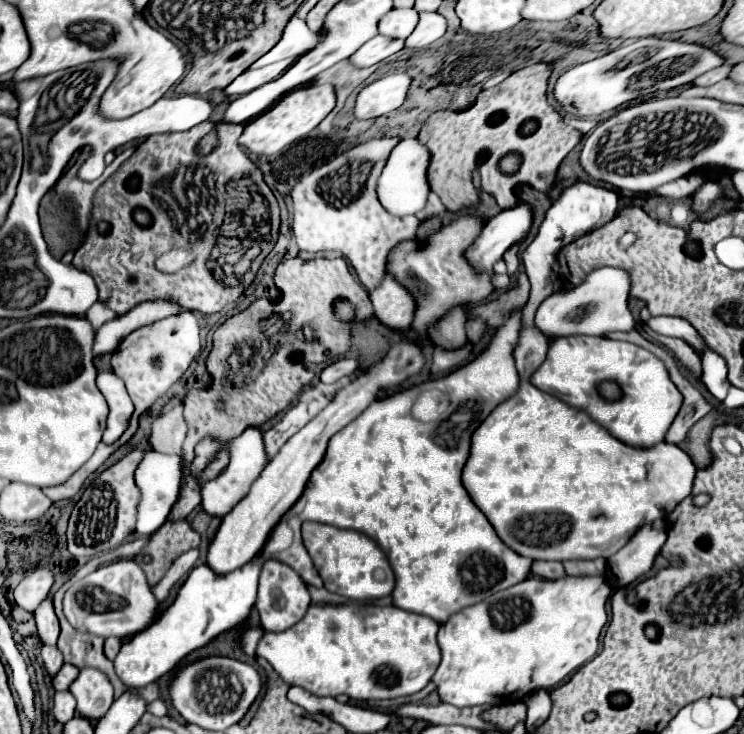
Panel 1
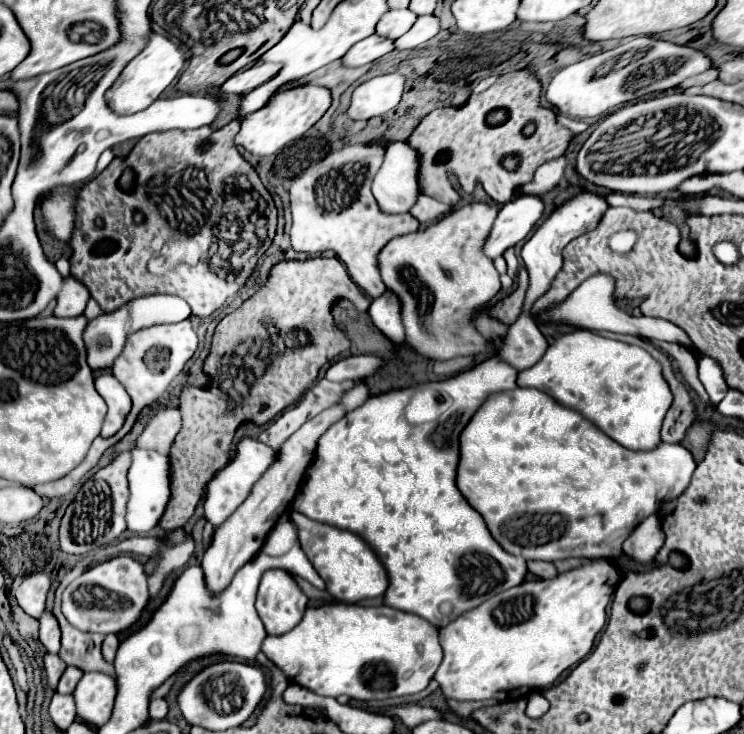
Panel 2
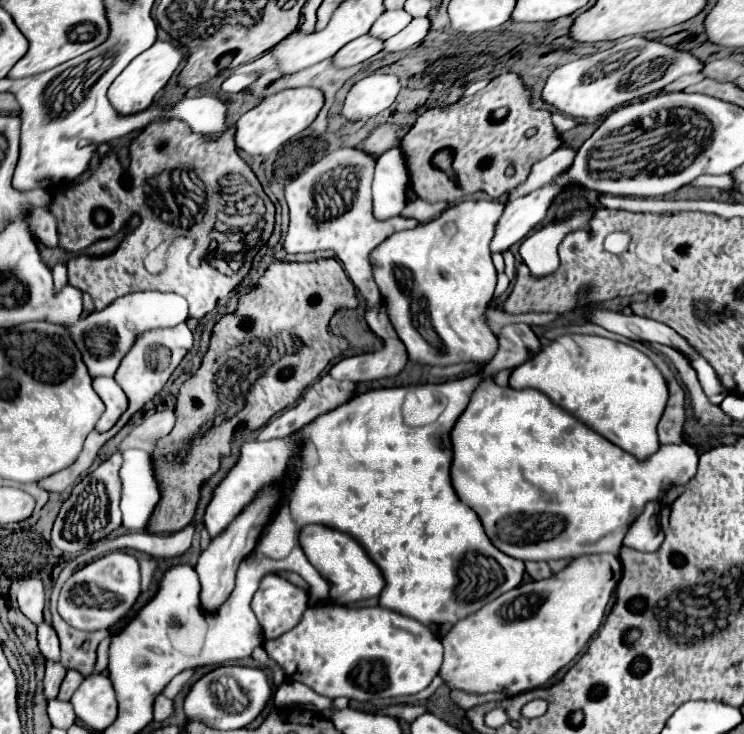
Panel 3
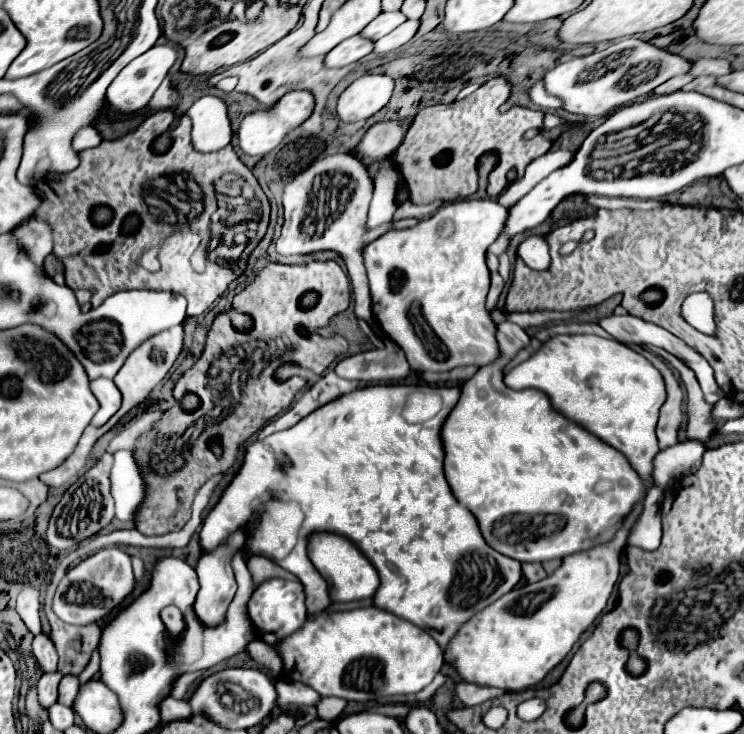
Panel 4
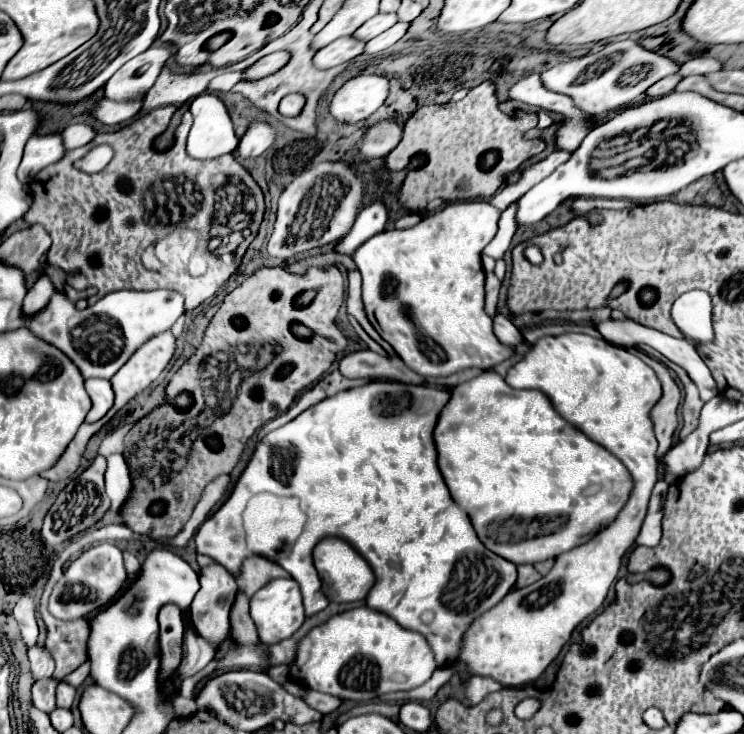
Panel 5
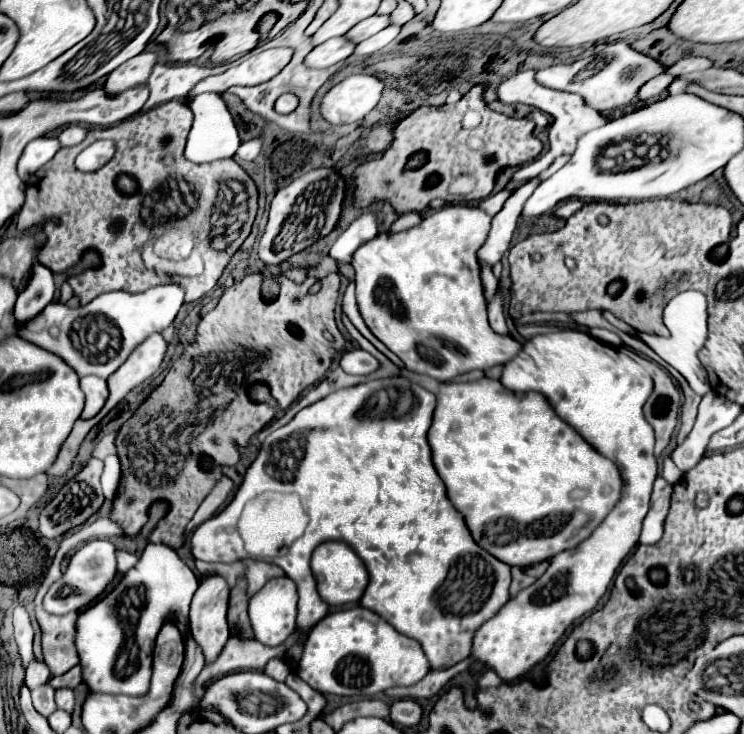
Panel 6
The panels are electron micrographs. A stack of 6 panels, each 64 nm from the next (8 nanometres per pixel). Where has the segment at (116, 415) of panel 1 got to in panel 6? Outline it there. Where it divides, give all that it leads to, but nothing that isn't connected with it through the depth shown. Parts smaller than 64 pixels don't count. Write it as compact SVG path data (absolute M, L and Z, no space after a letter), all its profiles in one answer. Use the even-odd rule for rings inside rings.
M84 376L80 380L80 386L86 394L86 406L84 406L84 412L82 412L82 418L90 420L94 418L106 404L110 392L108 392L108 384L104 378L98 378L98 376Z

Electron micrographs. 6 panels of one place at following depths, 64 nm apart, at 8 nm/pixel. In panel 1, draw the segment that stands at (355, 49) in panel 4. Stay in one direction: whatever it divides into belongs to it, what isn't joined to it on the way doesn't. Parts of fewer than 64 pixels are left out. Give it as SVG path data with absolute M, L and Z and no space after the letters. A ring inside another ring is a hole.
M376 36L376 38L368 40L368 44L362 46L356 54L352 54L350 62L356 64L356 66L360 66L360 68L368 68L368 66L378 64L378 62L386 60L388 56L400 52L402 48L404 48L404 40Z

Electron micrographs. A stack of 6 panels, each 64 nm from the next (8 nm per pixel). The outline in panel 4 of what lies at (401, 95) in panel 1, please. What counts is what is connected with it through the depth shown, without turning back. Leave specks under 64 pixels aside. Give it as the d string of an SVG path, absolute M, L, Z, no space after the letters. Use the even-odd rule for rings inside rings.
M364 74L354 80L338 100L338 116L344 122L368 120L382 110L394 94L394 78L384 74Z

